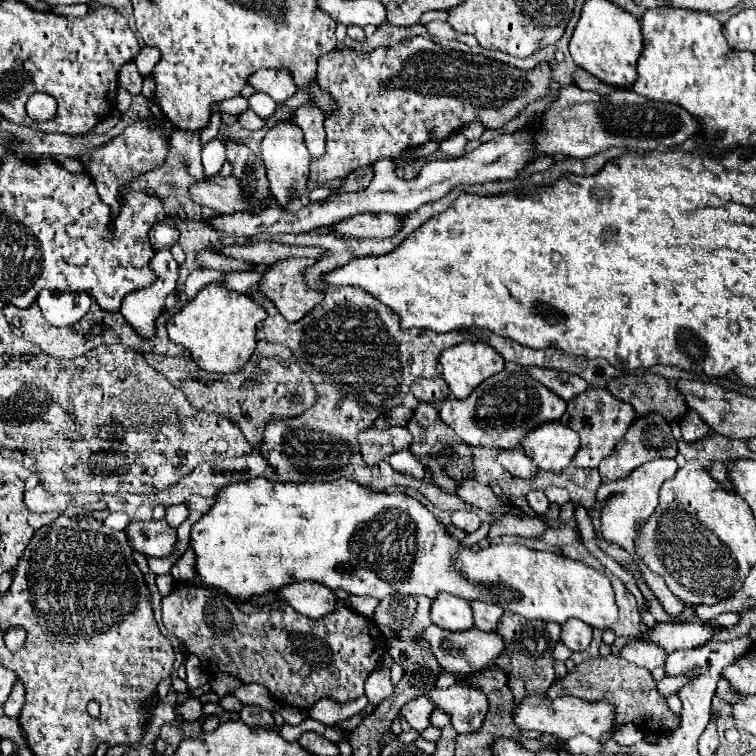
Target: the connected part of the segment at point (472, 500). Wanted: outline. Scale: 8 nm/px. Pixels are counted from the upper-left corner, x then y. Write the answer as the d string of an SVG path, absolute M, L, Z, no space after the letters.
M462 479L460 487L456 487L456 495L462 501L466 501L468 505L474 505L474 507L478 507L482 511L502 511L502 513L512 513L512 515L522 517L520 509L508 509L506 505L502 505L498 501L498 497L490 491L490 487L480 485L474 479Z

